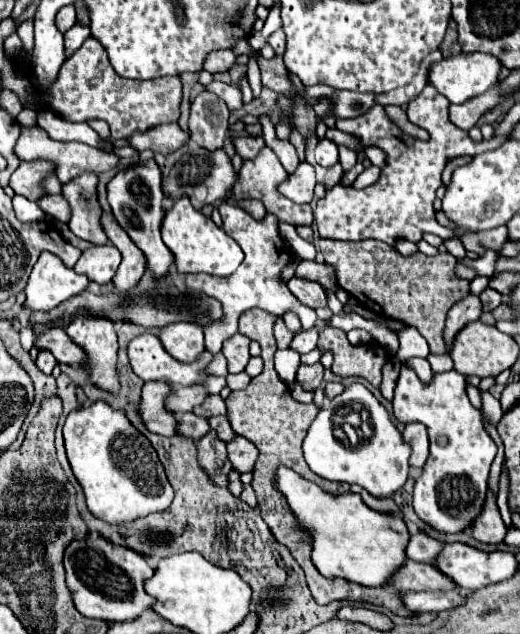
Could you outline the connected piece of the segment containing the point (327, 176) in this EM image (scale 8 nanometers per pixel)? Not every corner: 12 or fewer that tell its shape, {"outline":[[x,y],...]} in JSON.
{"outline":[[341,164],[331,168],[315,166],[317,182],[325,188],[339,184],[343,168]]}

